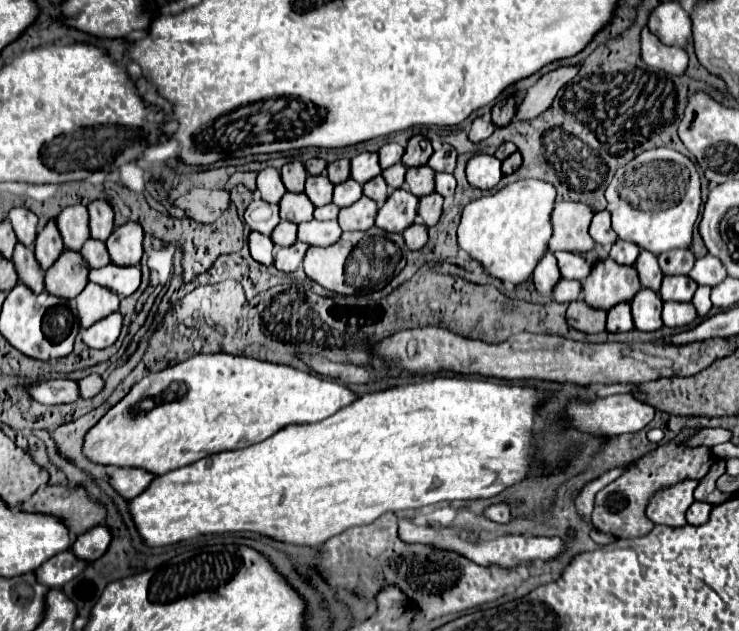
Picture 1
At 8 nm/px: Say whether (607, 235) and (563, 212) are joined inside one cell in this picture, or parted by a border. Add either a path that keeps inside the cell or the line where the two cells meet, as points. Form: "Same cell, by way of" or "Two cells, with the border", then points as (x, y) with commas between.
Two cells, with the border (595, 212), (592, 224), (590, 225), (590, 235), (594, 238), (594, 241), (597, 241), (598, 243)

